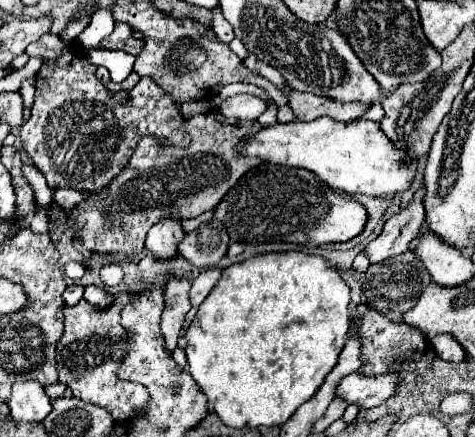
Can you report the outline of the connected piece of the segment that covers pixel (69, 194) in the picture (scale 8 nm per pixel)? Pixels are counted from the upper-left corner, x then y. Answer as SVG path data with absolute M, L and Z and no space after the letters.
M66 187L54 189L54 201L58 205L62 205L64 209L72 209L74 203L80 203L80 197L82 197L82 193L76 189L66 189Z

